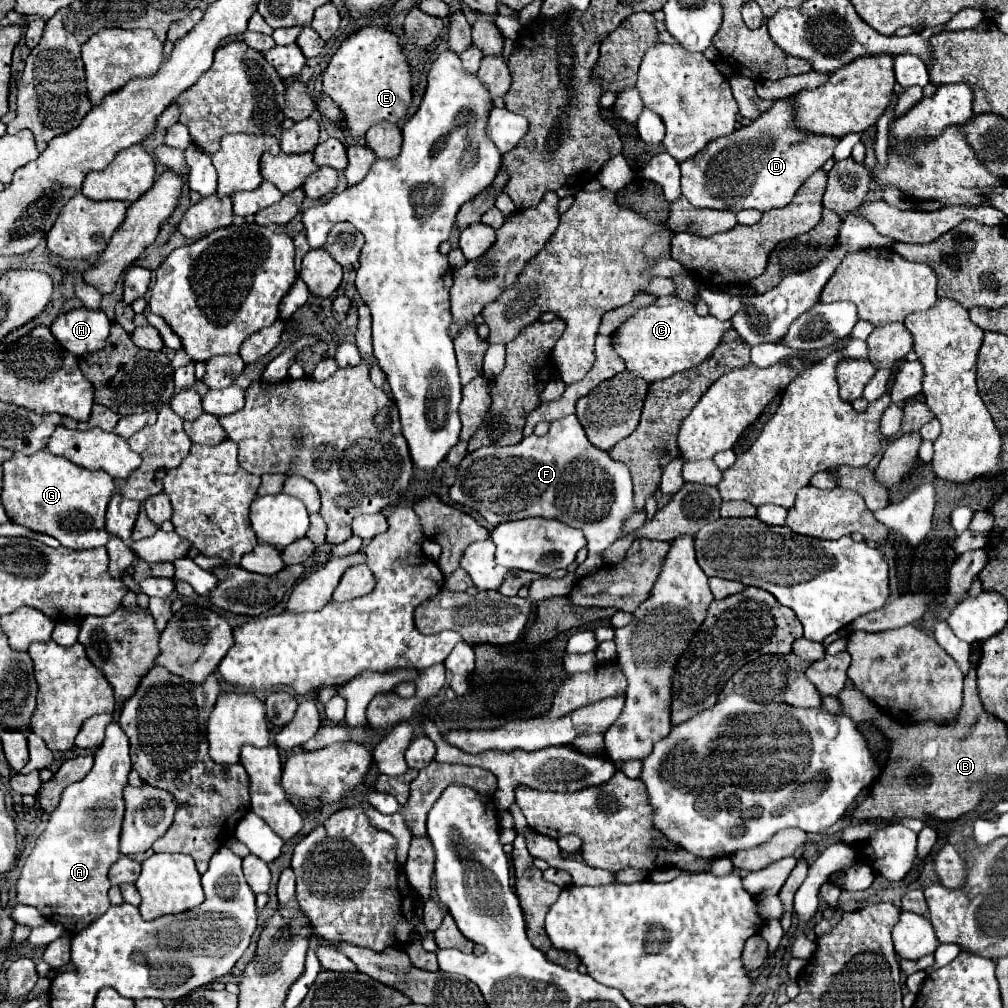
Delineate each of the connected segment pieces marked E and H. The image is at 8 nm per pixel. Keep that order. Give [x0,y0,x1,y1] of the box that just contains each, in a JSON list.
[[322,28,412,138],[50,308,110,356]]

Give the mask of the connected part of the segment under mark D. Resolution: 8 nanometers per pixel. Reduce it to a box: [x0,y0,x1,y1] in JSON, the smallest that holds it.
[680,100,838,212]

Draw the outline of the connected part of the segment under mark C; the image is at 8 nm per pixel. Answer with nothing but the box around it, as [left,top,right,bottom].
[612,296,732,384]

